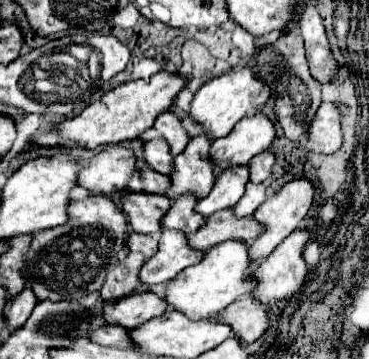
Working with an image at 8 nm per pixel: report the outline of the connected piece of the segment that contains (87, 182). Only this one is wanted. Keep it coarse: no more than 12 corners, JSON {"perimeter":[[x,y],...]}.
{"perimeter":[[106,146],[78,172],[76,186],[114,194],[136,172],[132,150]]}

